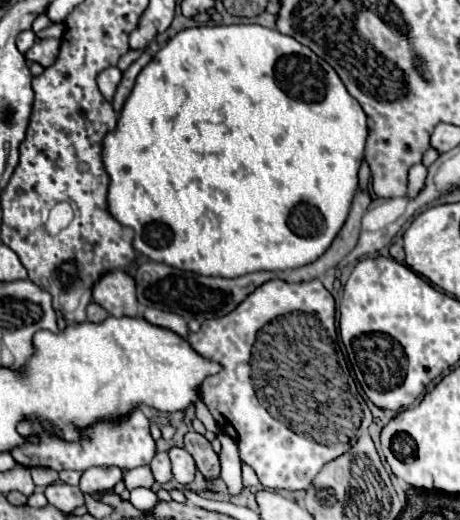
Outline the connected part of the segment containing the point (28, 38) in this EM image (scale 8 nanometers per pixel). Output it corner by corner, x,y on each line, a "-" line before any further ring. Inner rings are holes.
25,30
25,32
21,32
21,34
17,36
17,48
19,48
19,52
25,54
25,52
33,46
33,42
35,42
35,34
33,34
33,30

